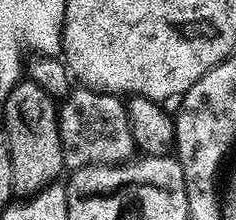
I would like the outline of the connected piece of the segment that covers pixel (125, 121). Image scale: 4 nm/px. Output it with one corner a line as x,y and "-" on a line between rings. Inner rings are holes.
85,89
80,93
82,95
72,96
73,103
65,101
59,107
66,164
81,168
93,164
111,166
130,162
137,151
137,142
133,140
129,117
122,104
120,107
117,104
120,102
114,96
103,95
96,91

